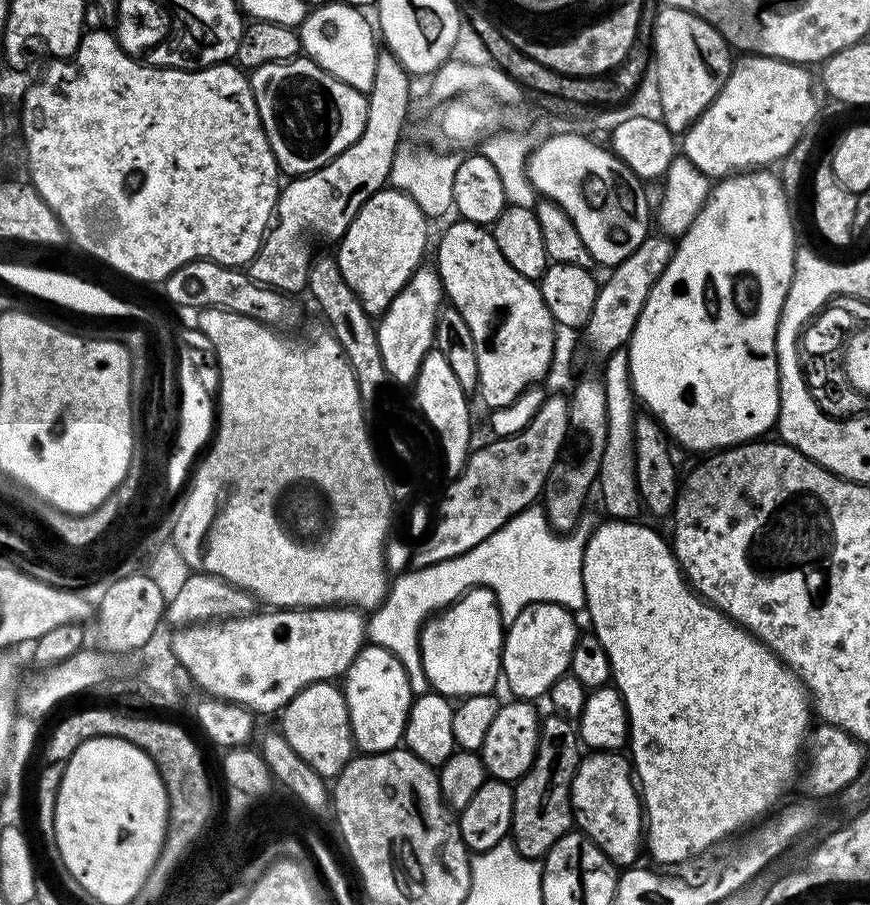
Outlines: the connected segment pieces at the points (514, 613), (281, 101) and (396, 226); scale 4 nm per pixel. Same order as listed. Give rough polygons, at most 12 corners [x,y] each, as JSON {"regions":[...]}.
{"regions":[[[523,508],[478,546],[391,581],[369,641],[429,691],[420,632],[470,588],[510,622],[583,609],[584,522]],[[297,58],[251,69],[279,171],[326,166],[367,95]],[[385,186],[334,252],[346,286],[383,314],[421,267],[430,220]]]}

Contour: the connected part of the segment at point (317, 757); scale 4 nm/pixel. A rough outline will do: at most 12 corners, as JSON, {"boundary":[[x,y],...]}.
{"boundary":[[335,683],[308,684],[279,713],[286,742],[323,778],[354,758]]}

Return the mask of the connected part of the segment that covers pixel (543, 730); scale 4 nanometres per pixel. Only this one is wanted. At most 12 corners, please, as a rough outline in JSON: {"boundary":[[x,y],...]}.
{"boundary":[[540,721],[535,762],[515,781],[511,843],[539,861],[573,831],[577,725]]}

